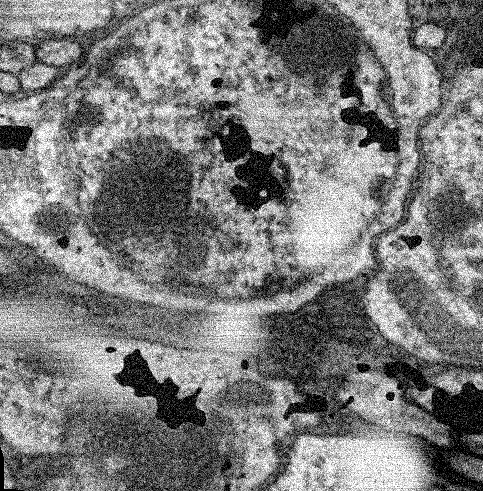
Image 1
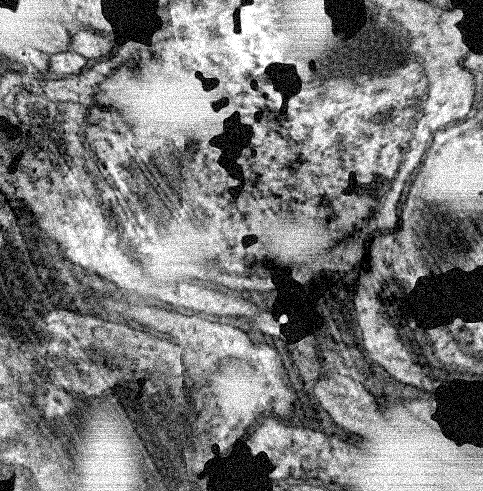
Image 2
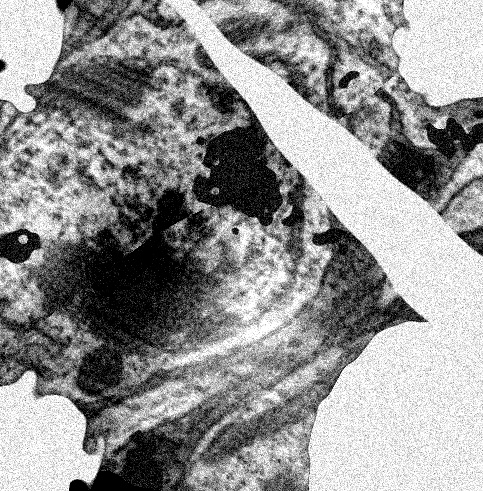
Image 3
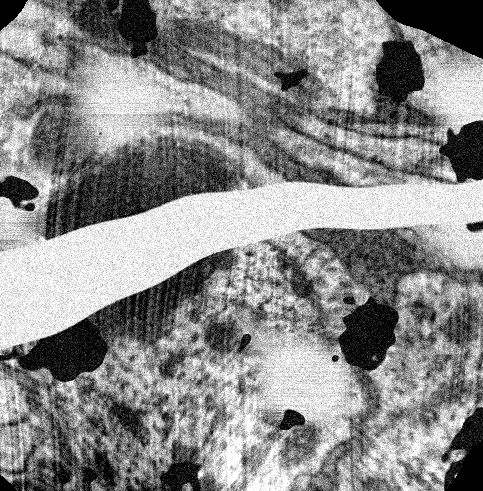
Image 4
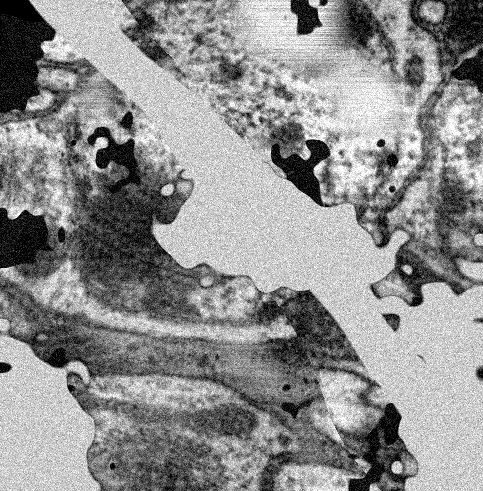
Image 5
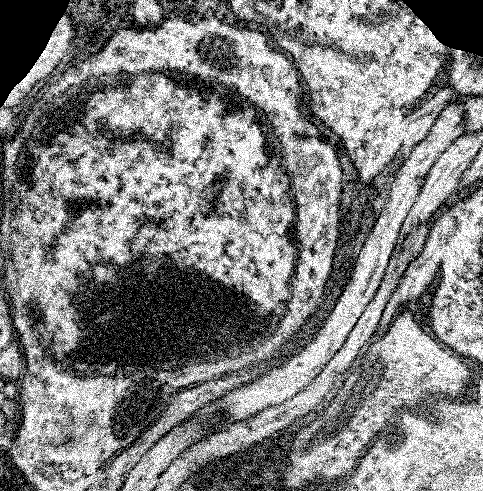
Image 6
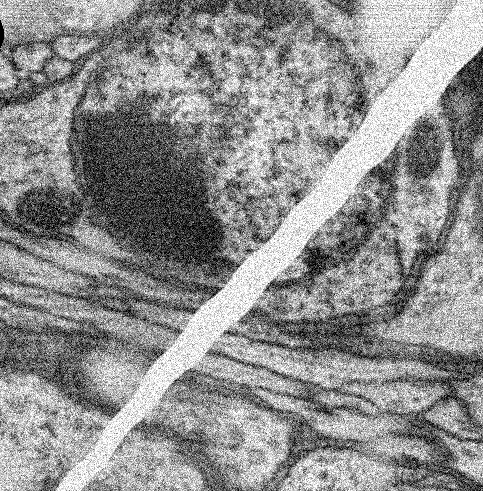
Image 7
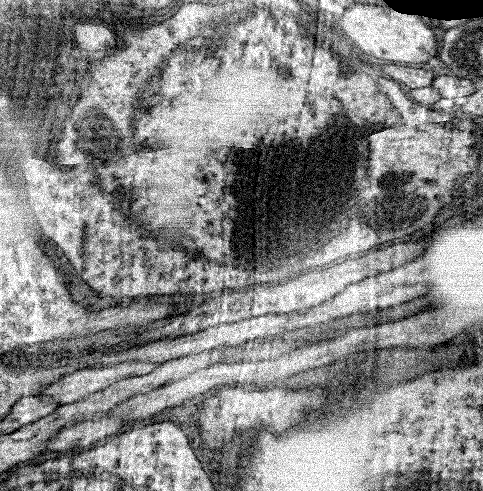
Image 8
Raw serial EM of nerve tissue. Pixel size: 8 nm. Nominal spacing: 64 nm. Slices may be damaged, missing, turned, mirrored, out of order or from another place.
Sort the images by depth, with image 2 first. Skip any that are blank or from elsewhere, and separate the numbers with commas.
2, 1, 5, 3, 4, 6, 7, 8

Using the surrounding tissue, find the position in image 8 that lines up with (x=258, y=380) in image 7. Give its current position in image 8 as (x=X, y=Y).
(x=225, y=361)

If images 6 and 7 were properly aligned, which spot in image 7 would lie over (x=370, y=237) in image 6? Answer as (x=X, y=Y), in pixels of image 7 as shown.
(x=348, y=355)

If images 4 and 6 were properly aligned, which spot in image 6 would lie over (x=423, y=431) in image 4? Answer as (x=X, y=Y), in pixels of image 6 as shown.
(x=326, y=36)

